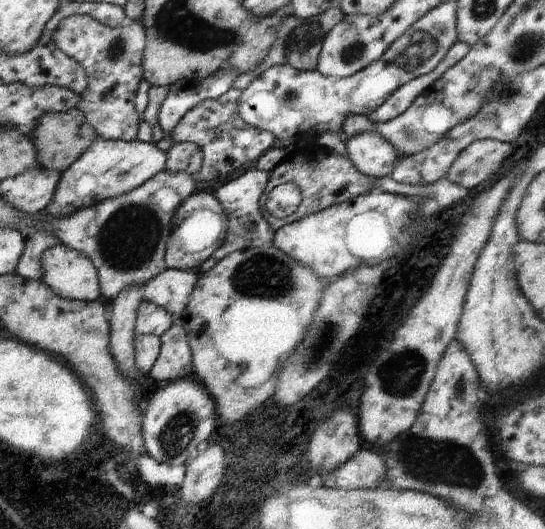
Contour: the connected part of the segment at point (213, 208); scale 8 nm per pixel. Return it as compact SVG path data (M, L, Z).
M194 192L189 195L174 213L171 236L165 249L164 263L168 269L194 270L212 256L225 241L228 217L222 204L213 193Z

